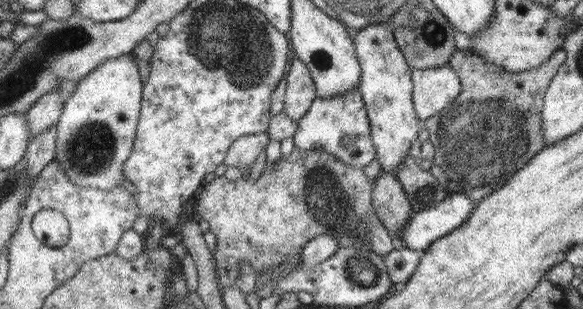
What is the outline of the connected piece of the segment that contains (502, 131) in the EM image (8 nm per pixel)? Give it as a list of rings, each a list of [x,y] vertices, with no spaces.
[[[471,48],[456,49],[448,64],[457,73],[461,91],[445,109],[421,121],[434,148],[431,175],[444,189],[445,197],[464,192],[478,202],[510,180],[546,144],[542,135],[541,109],[548,85],[566,57],[558,48],[547,62],[531,70],[507,72],[486,61]]]

